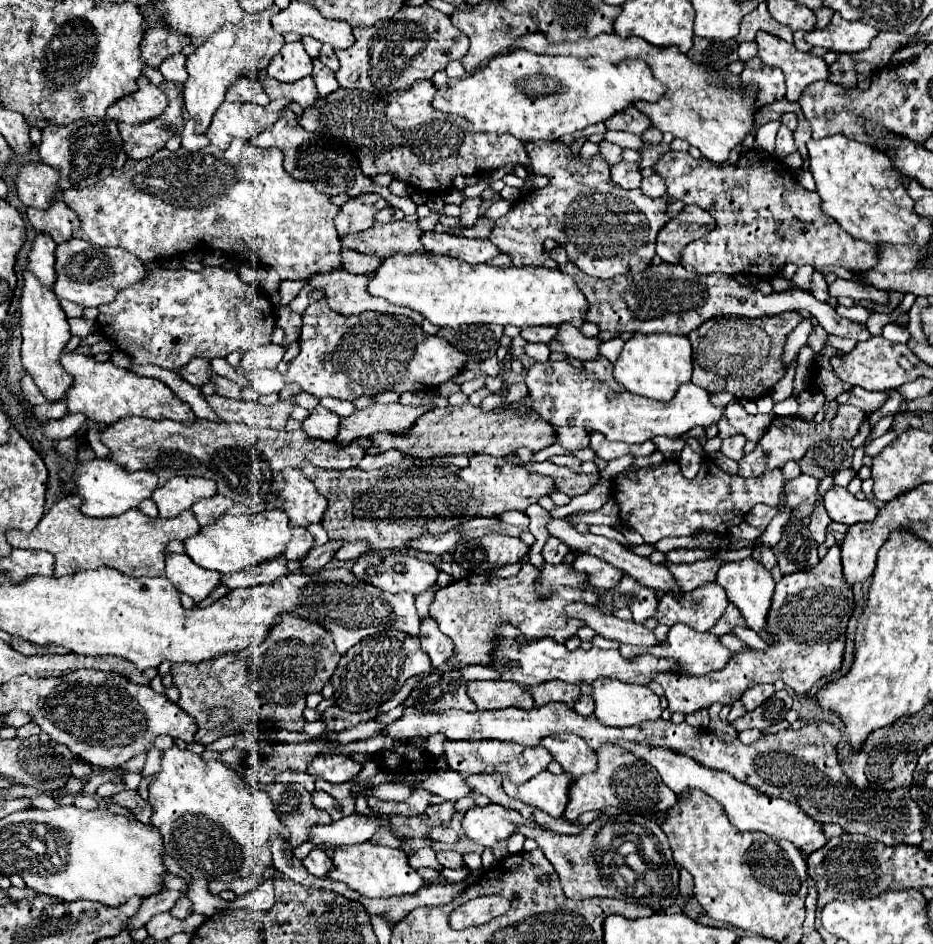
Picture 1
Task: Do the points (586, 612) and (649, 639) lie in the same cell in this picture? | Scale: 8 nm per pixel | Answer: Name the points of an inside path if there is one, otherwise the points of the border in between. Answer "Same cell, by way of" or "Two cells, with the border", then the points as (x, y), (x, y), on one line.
Same cell, by way of (608, 631)

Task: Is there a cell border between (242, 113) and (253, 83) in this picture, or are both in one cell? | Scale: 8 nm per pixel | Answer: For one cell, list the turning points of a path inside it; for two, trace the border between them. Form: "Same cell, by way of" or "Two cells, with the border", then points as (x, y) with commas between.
Two cells, with the border (225, 101), (239, 104), (258, 104), (259, 106), (266, 106), (267, 104), (270, 104), (270, 101)

